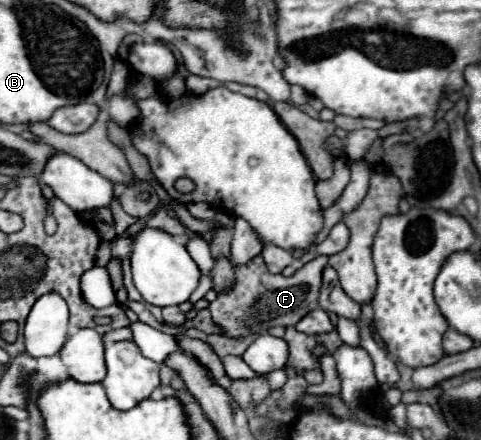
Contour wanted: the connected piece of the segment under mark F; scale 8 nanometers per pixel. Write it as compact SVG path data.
M261 255L247 261L245 265L235 265L235 283L225 291L217 293L217 299L209 303L213 321L221 327L221 335L241 339L247 335L267 333L271 327L291 327L319 303L321 273L327 265L327 257L317 255L313 261L303 265L291 277L273 275Z

